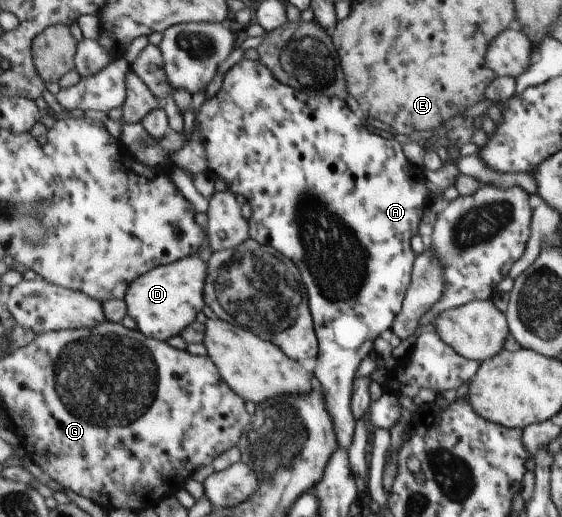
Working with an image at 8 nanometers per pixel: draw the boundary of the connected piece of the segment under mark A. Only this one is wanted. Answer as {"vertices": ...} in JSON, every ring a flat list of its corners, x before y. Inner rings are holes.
{"vertices":[[241,58,223,74,219,91,209,100,199,106,194,117,194,127,199,130,202,137,203,147,207,158,208,176,212,179,223,179,226,189,232,194,239,193,247,203,247,210,250,214,250,236,258,244,270,245,278,253,287,258,299,270,300,278,306,289,307,303,312,316,312,324,315,328,316,338,319,340,319,353,315,357,315,367,312,374,318,381,317,387,324,396,324,405,332,418,335,428,336,447,346,449,351,445,354,425,357,419,350,410,352,403,354,376,357,369,371,352,374,351,374,342,377,337,385,336,396,317,400,313,405,290,409,285,409,271,413,253,409,249,409,235,415,235,417,223,421,219,425,201,429,199,429,191,425,184,425,175,419,166,411,165,395,137,385,139,375,133,369,133,361,121,347,109,344,100,324,96,321,93,310,93,304,90,297,90,291,86,279,83,259,60,247,60]]}

